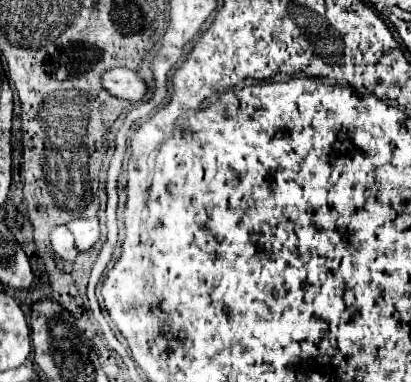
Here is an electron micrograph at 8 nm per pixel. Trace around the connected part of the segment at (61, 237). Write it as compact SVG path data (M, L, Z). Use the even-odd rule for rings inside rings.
M56 226L50 232L50 244L52 250L64 260L74 260L78 256L78 250L74 248L74 238L66 226Z

